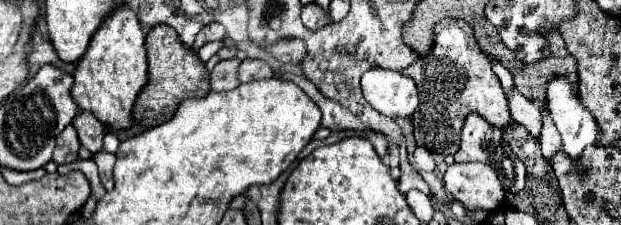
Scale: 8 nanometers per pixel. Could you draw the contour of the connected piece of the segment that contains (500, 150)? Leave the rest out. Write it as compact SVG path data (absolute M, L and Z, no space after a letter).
M468 115L466 117L464 131L462 131L462 145L460 145L458 153L454 155L454 159L456 161L488 163L498 173L498 177L500 177L500 181L508 193L520 193L524 189L524 183L526 183L524 163L510 151L510 147L506 147L504 139L502 139L502 131L498 131L498 127L490 127L490 123L486 123L480 115Z

